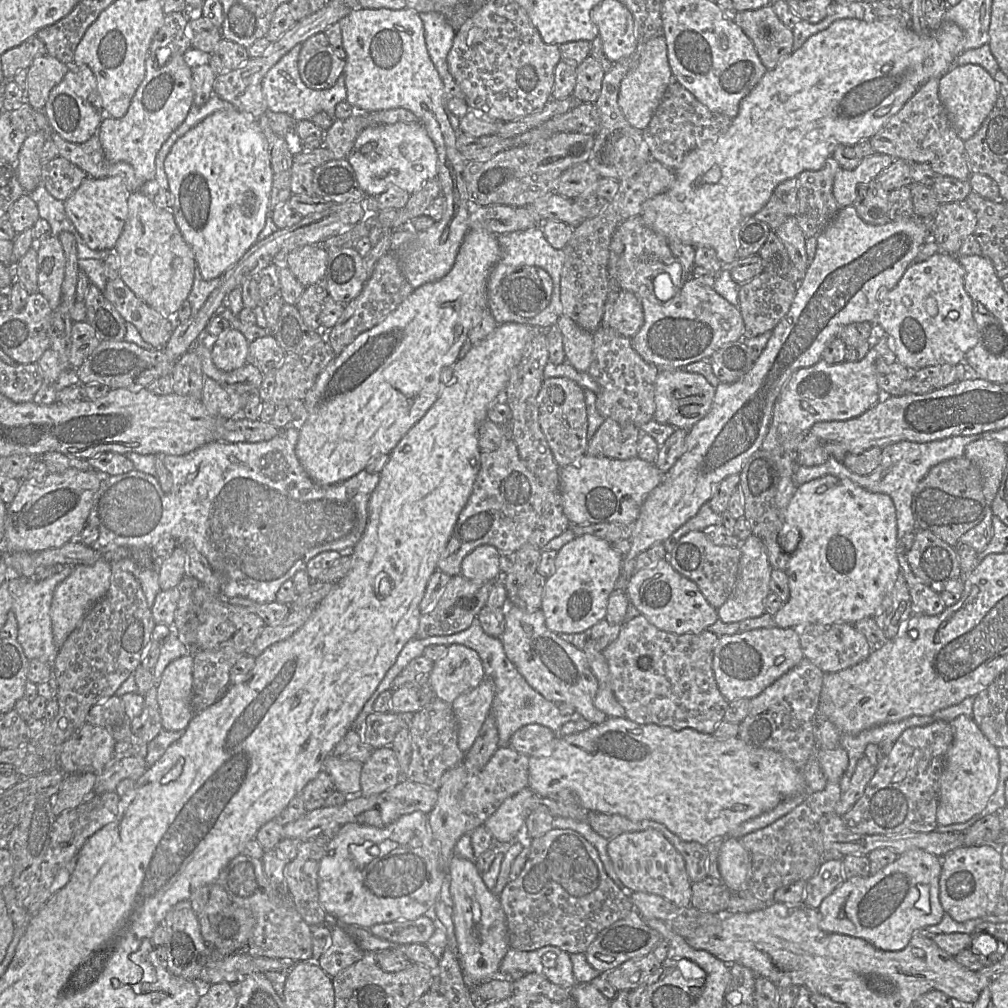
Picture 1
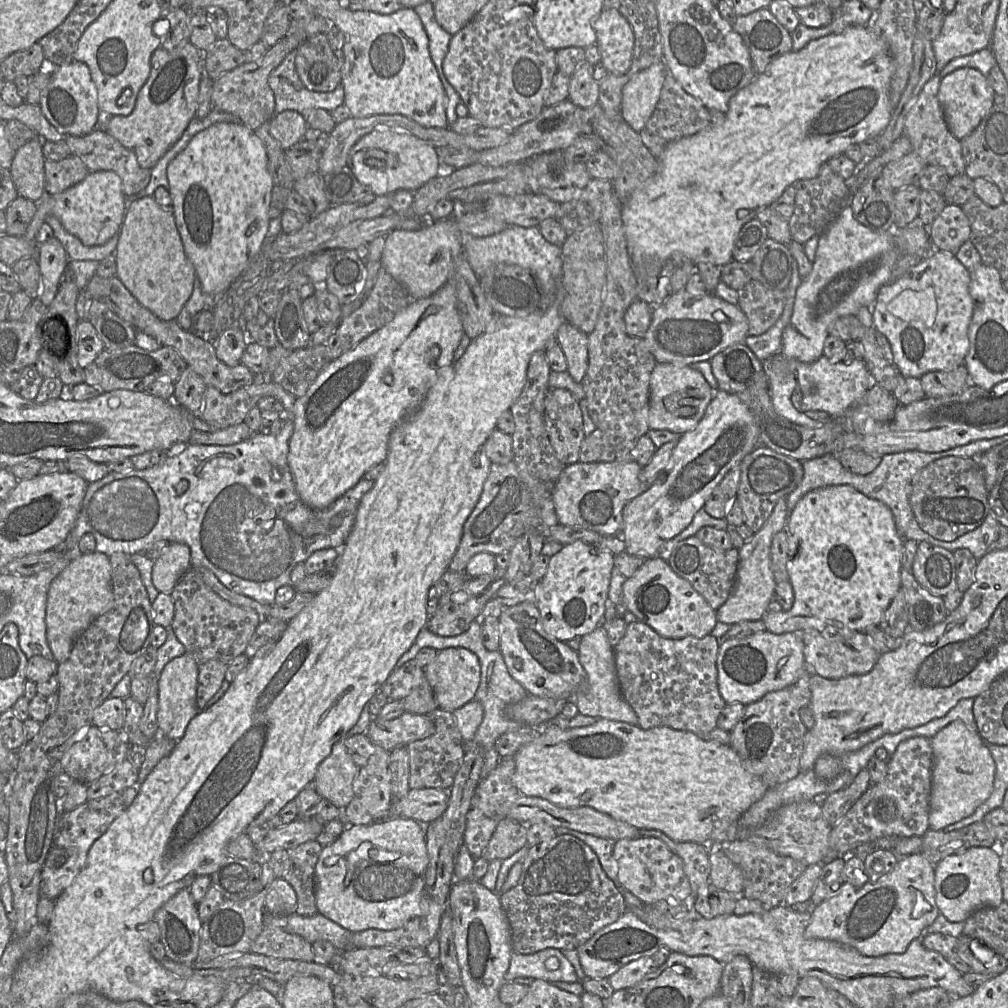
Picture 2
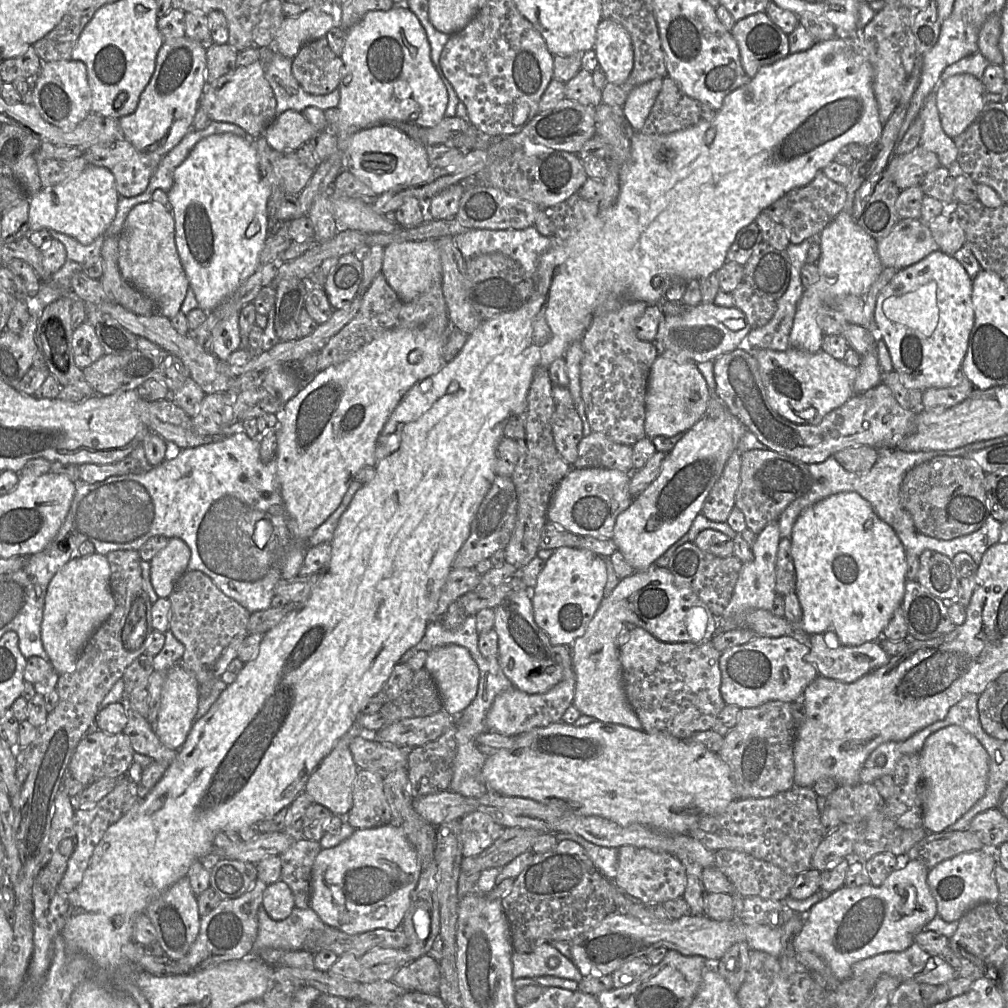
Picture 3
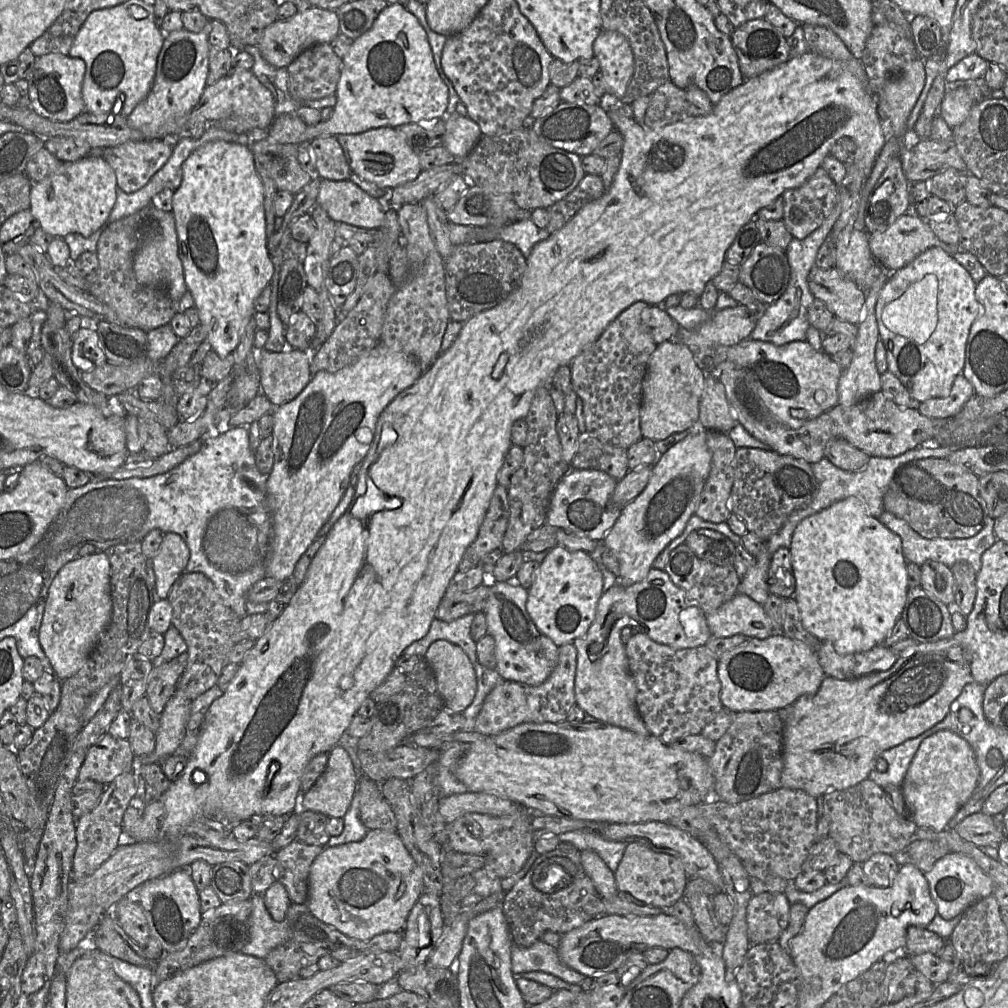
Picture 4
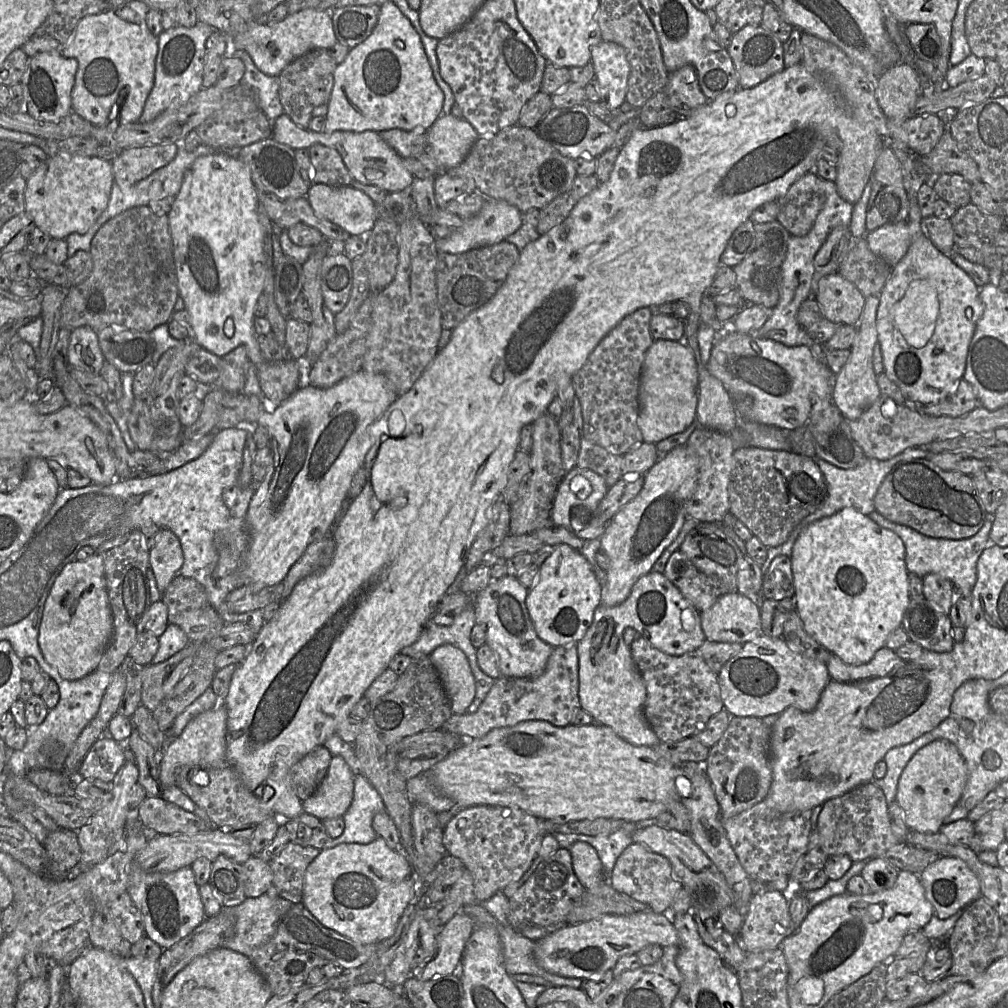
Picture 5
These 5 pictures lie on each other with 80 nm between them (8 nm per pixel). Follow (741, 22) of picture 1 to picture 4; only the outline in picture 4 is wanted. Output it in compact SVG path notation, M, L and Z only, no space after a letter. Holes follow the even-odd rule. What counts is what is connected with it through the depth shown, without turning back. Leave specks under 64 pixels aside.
M765 18L747 21L736 28L731 40L745 80L790 59L787 38Z

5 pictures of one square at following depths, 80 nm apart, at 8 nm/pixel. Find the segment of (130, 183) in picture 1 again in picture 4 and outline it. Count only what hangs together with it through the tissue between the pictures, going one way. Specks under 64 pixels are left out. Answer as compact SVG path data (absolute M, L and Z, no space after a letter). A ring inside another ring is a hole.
M168 140L127 141L103 148L102 158L113 169L117 187L125 193L143 188L173 151L173 145Z

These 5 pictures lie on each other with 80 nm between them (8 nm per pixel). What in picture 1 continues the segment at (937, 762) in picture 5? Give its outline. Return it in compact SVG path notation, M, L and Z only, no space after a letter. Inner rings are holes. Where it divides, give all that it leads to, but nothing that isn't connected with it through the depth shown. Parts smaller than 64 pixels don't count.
M960 715L950 724L954 737L940 777L939 804L936 812L939 826L963 823L980 813L995 793L999 781L998 748L990 743L974 719Z

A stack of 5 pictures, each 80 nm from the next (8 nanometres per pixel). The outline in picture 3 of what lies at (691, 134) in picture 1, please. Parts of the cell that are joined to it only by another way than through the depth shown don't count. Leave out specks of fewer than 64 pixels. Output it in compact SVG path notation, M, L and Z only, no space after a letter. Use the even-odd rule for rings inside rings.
M668 75L640 132L664 135L686 129L700 121L699 102L680 90Z

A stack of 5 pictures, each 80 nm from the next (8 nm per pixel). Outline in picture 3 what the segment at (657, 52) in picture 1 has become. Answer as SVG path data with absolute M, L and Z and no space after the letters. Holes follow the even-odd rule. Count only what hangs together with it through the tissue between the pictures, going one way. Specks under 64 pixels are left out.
M656 78L630 91L622 106L624 116L635 131L640 131L662 87L663 79Z

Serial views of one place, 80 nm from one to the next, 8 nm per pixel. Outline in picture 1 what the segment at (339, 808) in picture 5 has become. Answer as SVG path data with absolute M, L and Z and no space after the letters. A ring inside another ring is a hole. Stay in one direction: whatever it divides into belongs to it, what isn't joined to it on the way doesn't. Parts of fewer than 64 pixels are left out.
M329 755L323 764L323 770L332 778L335 790L347 795L347 800L357 797L361 791L362 763L353 760L342 760Z

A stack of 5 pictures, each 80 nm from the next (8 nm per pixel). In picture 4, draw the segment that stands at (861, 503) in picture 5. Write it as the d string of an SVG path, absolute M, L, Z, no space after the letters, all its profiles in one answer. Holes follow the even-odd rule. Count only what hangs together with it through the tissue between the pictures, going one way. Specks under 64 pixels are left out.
M933 443L923 444L895 457L870 457L866 466L858 471L845 471L835 466L827 458L822 458L820 461L811 464L812 471L819 483L816 497L806 508L793 512L788 517L782 528L766 541L768 551L773 555L776 550L781 547L790 549L793 532L804 518L816 514L835 502L848 497L858 498L863 504L866 513L872 517L878 518L882 512L885 511L883 506L883 497L898 468L918 459L931 457L946 458L955 450L958 450L958 447L939 447L939 445Z

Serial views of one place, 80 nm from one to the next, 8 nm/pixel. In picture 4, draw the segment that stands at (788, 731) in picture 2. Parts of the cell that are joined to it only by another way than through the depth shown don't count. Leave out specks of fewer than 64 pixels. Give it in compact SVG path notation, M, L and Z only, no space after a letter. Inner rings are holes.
M778 711L735 714L726 733L716 742L713 756L708 758L717 799L736 804L781 788L784 726Z

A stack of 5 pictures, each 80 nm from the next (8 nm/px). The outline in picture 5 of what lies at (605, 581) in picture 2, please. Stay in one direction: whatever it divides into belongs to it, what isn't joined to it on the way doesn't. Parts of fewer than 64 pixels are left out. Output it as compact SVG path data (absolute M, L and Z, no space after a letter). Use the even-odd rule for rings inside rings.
M565 544L555 545L526 598L537 635L553 648L577 643L592 624L595 609L601 604L601 592L602 585L581 551Z

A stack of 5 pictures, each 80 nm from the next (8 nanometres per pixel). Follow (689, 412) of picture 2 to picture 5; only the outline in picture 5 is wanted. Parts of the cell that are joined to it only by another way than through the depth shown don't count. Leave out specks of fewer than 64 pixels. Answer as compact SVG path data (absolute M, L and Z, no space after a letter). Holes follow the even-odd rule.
M657 340L647 350L641 368L637 425L642 442L656 444L685 431L696 419L698 368L691 349L680 341Z

